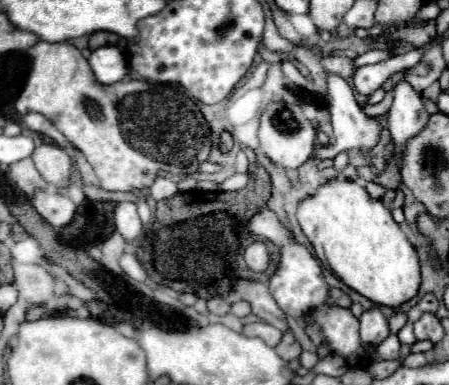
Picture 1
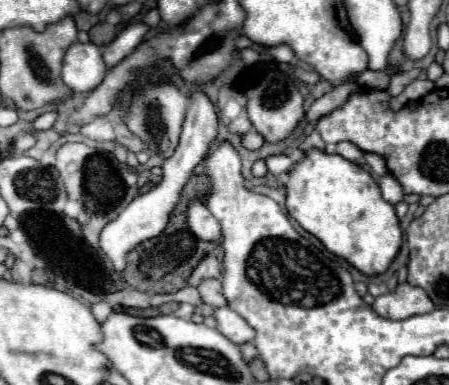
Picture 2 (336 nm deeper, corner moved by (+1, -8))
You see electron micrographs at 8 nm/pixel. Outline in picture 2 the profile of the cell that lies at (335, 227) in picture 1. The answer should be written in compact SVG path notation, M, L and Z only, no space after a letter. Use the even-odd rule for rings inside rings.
M308 150L304 160L298 162L290 170L290 180L286 184L286 208L288 214L312 236L316 236L328 252L332 252L338 258L344 258L350 266L354 266L358 272L366 276L384 274L392 260L396 258L400 246L402 246L402 228L398 224L394 206L388 204L378 184L372 180L372 176L362 170L358 164L338 156L338 154L326 154L322 150Z

